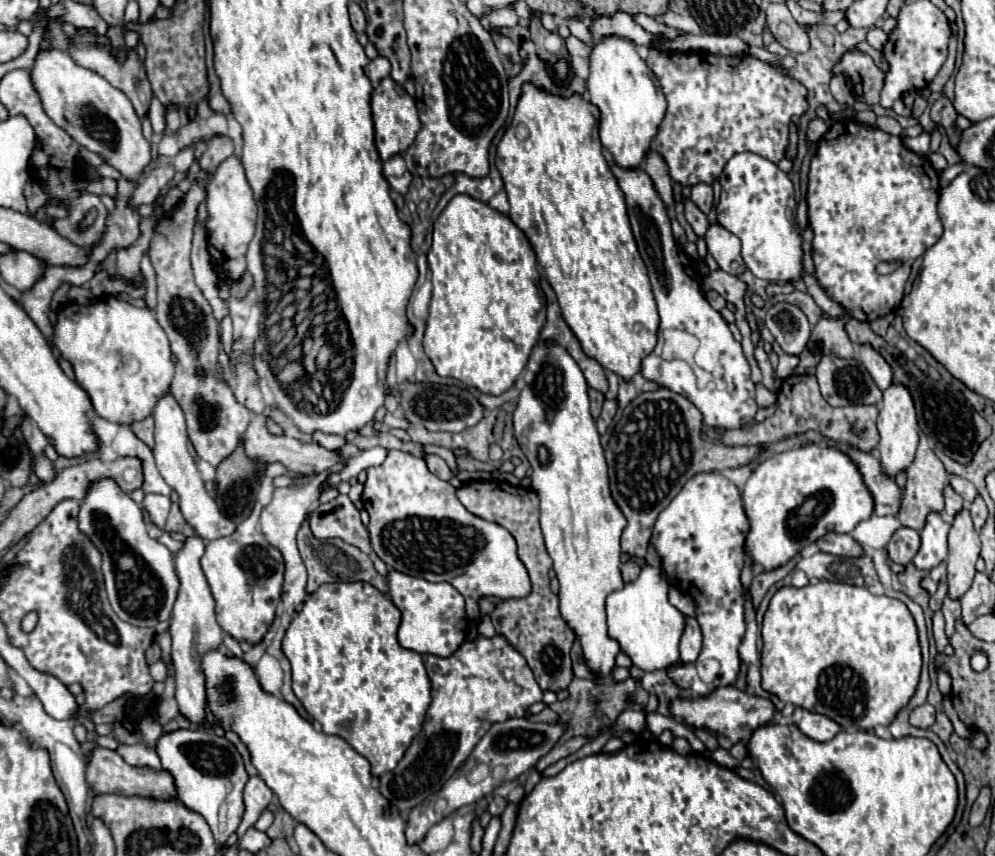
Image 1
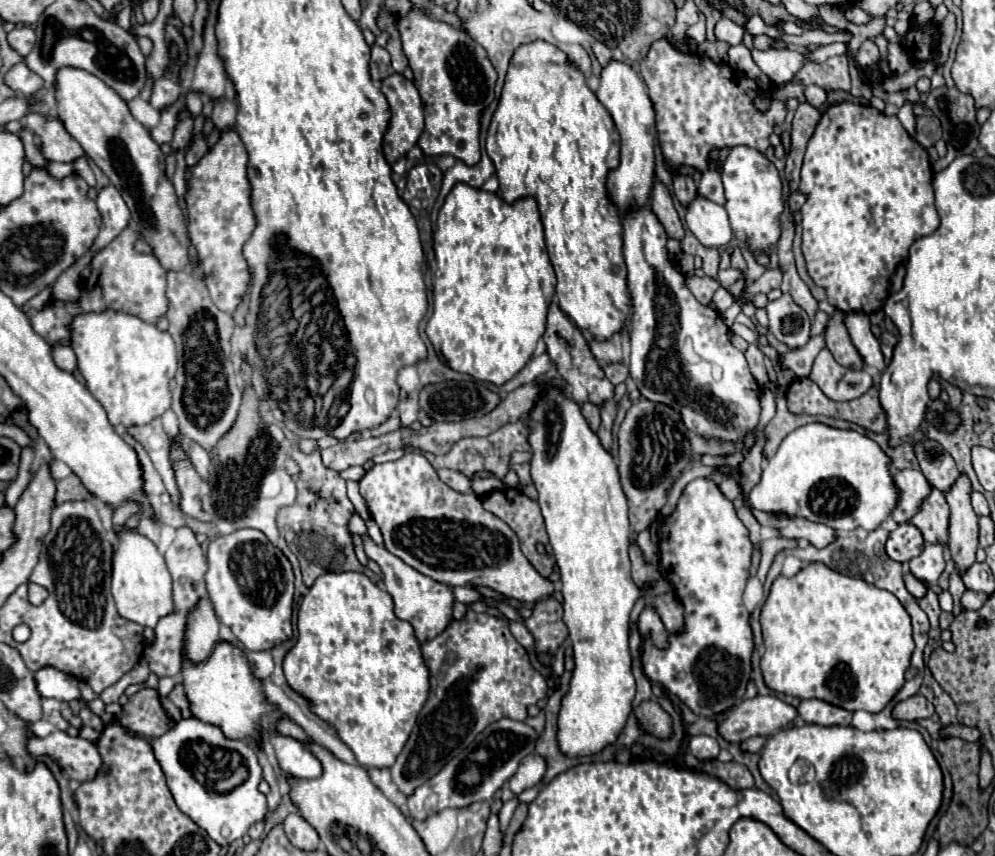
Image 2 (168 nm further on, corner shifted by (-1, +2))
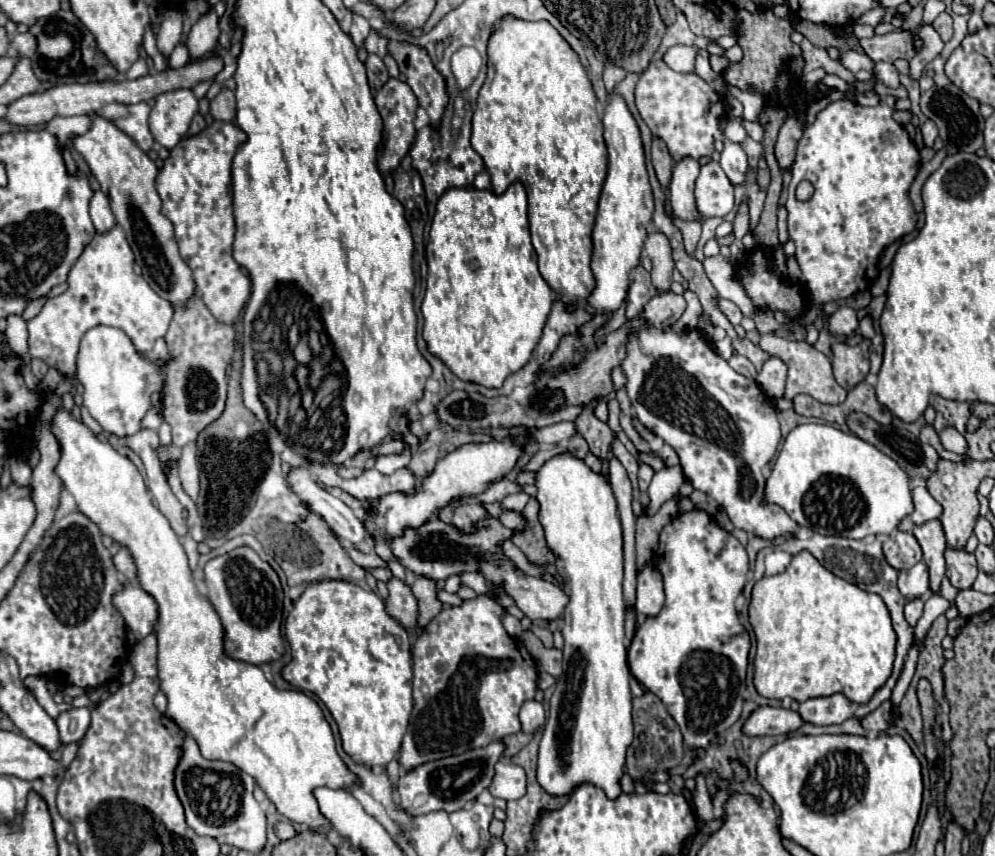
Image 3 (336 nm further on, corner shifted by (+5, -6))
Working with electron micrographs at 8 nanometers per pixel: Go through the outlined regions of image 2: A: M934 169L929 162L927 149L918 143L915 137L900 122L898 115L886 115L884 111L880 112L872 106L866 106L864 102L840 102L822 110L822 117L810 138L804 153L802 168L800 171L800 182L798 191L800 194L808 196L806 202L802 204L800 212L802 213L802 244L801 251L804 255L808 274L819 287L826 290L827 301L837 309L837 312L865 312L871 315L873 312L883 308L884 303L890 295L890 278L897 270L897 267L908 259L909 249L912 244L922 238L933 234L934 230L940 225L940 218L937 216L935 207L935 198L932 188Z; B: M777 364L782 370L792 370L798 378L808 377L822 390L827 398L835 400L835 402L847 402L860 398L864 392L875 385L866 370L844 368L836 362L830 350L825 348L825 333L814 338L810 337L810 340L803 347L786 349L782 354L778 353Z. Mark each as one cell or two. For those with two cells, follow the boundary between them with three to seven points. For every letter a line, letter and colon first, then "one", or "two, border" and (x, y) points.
A: one
B: two, border (824, 346), (815, 356), (807, 376)

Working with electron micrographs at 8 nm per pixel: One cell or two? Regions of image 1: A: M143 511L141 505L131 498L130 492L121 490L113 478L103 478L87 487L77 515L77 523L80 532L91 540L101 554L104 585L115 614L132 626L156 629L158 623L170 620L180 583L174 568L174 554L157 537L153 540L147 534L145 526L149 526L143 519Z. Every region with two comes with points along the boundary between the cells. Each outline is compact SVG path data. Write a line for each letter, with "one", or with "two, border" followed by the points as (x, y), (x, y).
A: one

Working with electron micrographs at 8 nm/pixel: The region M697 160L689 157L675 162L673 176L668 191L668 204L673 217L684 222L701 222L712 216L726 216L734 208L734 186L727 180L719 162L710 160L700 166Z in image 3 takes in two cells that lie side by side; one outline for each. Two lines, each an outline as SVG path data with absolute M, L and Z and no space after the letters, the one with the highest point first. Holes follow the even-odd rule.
M689 157L675 162L673 176L668 191L668 204L673 217L684 222L701 222L701 212L696 205L694 194L696 179L698 179L700 165L697 160Z
M710 160L700 166L694 194L702 220L726 216L734 208L734 186L727 180L719 162Z

